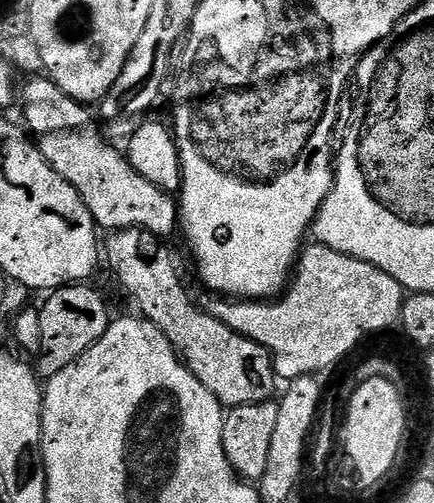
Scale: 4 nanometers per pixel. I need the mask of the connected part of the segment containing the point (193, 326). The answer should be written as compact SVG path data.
M123 228L109 233L110 241L105 241L104 256L110 259L110 268L118 275L118 280L134 295L134 300L138 303L137 311L145 319L153 324L172 342L177 348L179 356L186 361L186 364L193 369L194 373L208 390L227 409L236 406L248 406L249 404L259 404L265 400L274 400L279 391L280 377L274 371L274 358L264 346L236 334L224 322L220 322L216 317L211 316L205 307L197 308L194 300L190 297L188 289L182 285L182 276L178 273L178 264L174 261L174 256L170 253L169 243L163 242L153 232L146 231L145 228Z

